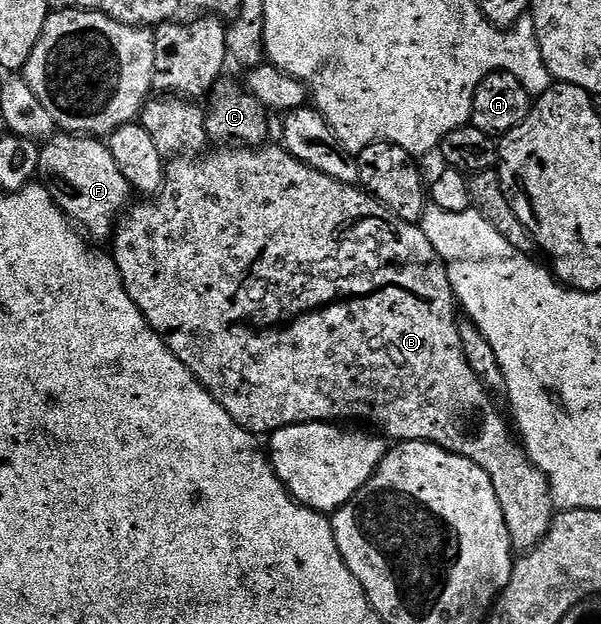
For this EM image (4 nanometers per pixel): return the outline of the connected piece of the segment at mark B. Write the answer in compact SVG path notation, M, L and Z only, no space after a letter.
M263 144L257 148L247 148L244 146L218 148L215 149L218 150L215 154L213 152L207 152L195 158L190 156L175 158L165 167L165 182L156 200L142 200L139 206L137 204L131 205L123 213L122 217L118 219L118 224L114 227L112 235L112 243L114 242L112 257L116 265L118 265L118 271L122 277L124 288L128 292L128 296L132 296L136 308L140 308L140 312L148 320L148 324L162 337L164 344L180 360L180 364L187 366L192 372L192 376L196 376L198 383L221 404L224 412L228 412L228 416L232 416L232 420L236 420L236 424L240 424L243 428L250 431L251 434L255 436L269 436L280 428L288 428L289 426L304 424L305 422L328 422L331 424L362 424L358 422L367 422L368 425L375 426L375 428L370 428L377 431L381 437L394 444L400 442L431 442L448 452L459 454L468 460L472 460L472 464L476 464L480 468L484 468L484 472L488 472L488 480L492 480L492 488L496 488L496 496L500 500L500 508L504 512L504 520L508 524L508 536L510 537L511 544L514 545L515 551L525 552L531 550L534 546L538 546L550 530L550 525L554 522L554 515L556 513L550 485L544 476L544 472L540 472L535 468L532 460L526 455L525 450L522 449L519 439L512 433L512 426L508 421L507 415L505 413L502 415L498 411L498 406L494 403L495 395L487 390L486 385L476 376L476 372L472 372L472 368L468 368L468 360L464 360L464 348L460 344L460 332L458 331L460 314L456 309L456 299L450 287L448 272L446 271L445 264L440 260L436 248L432 248L428 236L424 236L421 225L400 220L387 206L382 205L381 202L377 202L372 195L366 193L365 190L359 188L357 185L332 180L330 176L324 176L324 172L316 172L312 168L308 168L308 164L296 160L296 156L292 156L281 145L270 145Z

